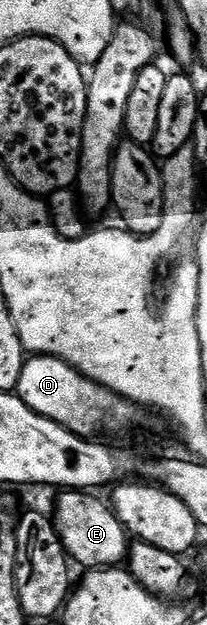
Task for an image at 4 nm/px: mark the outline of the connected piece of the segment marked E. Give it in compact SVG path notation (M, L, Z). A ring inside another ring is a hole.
M62 491L53 511L60 540L70 559L85 570L120 565L128 557L129 534L112 507L86 491Z

